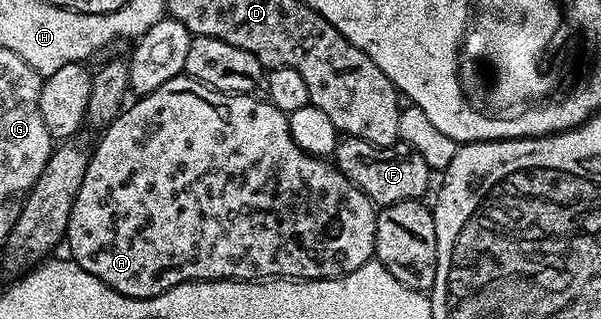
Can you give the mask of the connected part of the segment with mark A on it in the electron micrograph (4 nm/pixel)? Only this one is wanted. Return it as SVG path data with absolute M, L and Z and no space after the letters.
M180 75L167 80L149 94L138 96L133 106L130 104L122 108L121 114L100 134L101 142L92 146L87 175L83 175L83 187L79 187L75 207L71 207L67 246L68 256L74 263L123 295L154 297L185 281L318 281L328 277L346 277L351 271L363 267L363 263L374 260L378 206L366 193L359 191L351 179L344 177L336 164L303 152L295 139L291 139L287 114L279 111L279 107L272 105L268 99L258 97L247 93L221 93Z

